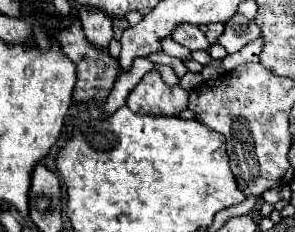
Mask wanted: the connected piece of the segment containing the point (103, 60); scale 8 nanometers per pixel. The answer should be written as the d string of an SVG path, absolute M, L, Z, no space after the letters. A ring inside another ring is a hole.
M74 18L68 28L60 30L56 40L60 44L62 54L66 54L76 64L76 78L78 80L76 80L76 86L74 86L74 100L80 102L80 104L86 104L90 100L104 102L108 98L116 78L118 78L118 70L120 70L118 60L108 54L108 48L98 48L84 36L82 22L78 18Z

